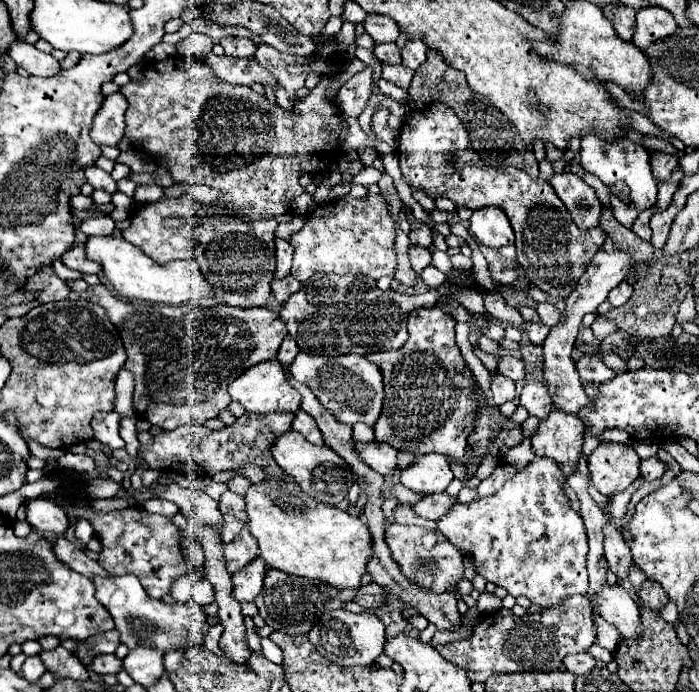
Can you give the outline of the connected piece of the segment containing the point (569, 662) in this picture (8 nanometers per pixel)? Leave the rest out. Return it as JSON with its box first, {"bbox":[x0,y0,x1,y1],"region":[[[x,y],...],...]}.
{"bbox":[564,652,596,674],"region":[[[580,652],[580,654],[568,654],[564,658],[564,666],[566,670],[570,670],[572,674],[586,674],[596,666],[596,660],[588,654],[588,652]]]}

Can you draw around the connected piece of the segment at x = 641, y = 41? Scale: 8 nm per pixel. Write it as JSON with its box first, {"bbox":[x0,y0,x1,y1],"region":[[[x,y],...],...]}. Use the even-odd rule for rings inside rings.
{"bbox":[632,8,676,50],"region":[[[640,8],[636,12],[636,26],[634,26],[634,36],[632,42],[644,50],[648,48],[652,42],[672,34],[676,30],[676,20],[672,14],[668,14],[668,10],[664,8]]]}

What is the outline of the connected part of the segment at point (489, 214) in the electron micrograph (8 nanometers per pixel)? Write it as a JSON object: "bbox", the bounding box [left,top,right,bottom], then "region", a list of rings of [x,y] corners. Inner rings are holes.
{"bbox":[470,208,514,248],"region":[[[478,208],[470,218],[470,232],[478,238],[480,244],[490,248],[502,248],[514,242],[512,226],[508,224],[508,216],[500,208]]]}

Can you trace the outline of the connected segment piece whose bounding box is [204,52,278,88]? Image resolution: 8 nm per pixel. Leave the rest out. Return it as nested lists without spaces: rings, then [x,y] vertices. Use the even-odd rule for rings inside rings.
[[[206,54],[204,56],[204,64],[208,64],[216,76],[226,82],[226,84],[252,84],[252,82],[260,82],[260,84],[270,84],[272,88],[276,88],[276,80],[272,80],[272,76],[258,66],[258,62],[254,58],[228,58],[228,56],[216,56],[216,54]]]

